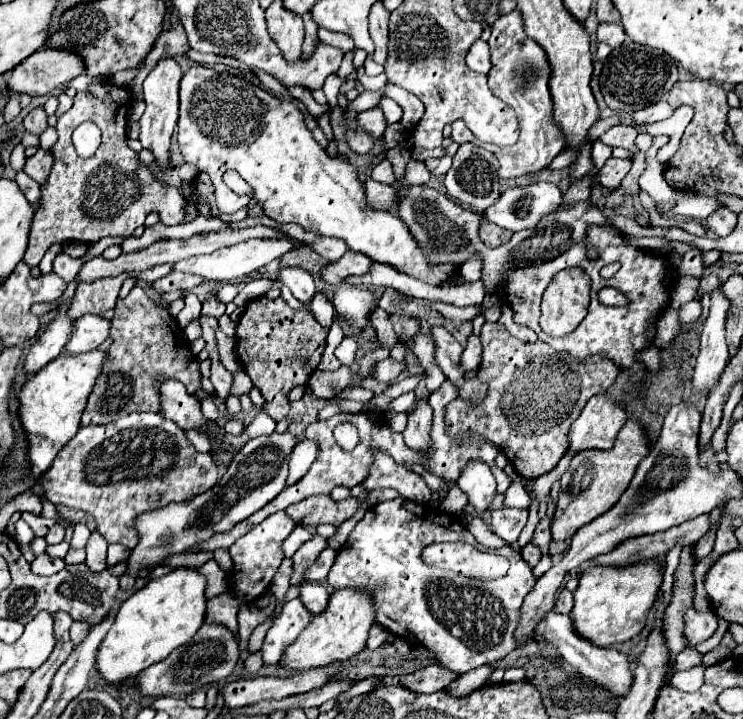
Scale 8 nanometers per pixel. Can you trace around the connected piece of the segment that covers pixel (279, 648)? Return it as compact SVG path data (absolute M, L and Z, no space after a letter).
M300 599L288 601L264 637L264 645L262 645L264 665L276 665L284 649L302 633L302 629L308 625L310 619L312 619L312 613L304 611L304 605L300 603Z

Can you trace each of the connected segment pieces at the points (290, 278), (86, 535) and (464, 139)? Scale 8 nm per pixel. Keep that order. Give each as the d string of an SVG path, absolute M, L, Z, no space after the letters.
M300 267L282 269L278 281L282 285L286 285L292 291L292 295L302 303L310 303L314 299L314 295L316 295L316 285L314 285L312 275L308 271L304 271L304 269L300 269Z
M78 523L78 525L74 525L74 537L72 537L72 543L70 543L70 547L72 547L72 549L86 547L88 539L90 539L90 531L88 531L88 527L86 527L84 523Z
M459 119L452 123L452 135L450 135L450 139L452 141L456 141L458 145L462 145L462 143L474 143L474 145L478 146L480 145L479 140L470 133L469 129L466 129L466 125L464 122Z

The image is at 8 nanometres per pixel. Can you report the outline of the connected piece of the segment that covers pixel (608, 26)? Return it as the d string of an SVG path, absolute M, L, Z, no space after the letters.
M600 23L598 25L598 33L596 33L598 43L606 43L610 47L620 47L624 37L626 37L624 29L618 23Z

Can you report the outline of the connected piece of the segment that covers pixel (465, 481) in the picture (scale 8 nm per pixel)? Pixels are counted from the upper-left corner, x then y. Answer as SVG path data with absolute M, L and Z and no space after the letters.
M472 459L462 471L456 481L456 485L468 495L470 505L484 511L492 503L492 497L496 493L496 481L490 471L490 467L484 461Z

